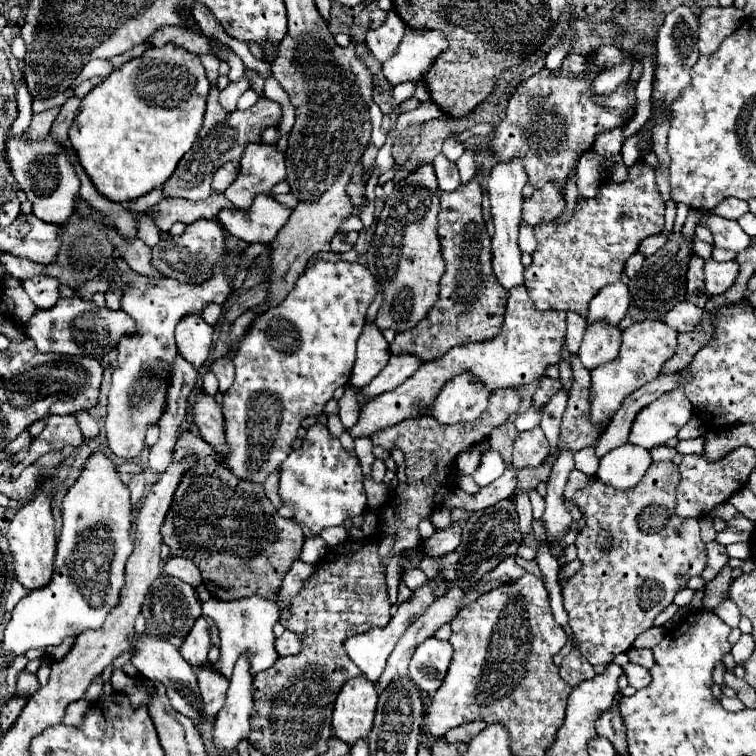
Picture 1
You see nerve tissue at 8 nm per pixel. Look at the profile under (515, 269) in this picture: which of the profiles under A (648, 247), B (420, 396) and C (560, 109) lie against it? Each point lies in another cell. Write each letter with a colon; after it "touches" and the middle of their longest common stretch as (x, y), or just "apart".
A: apart
B: touches (515, 287)
C: touches (522, 163)

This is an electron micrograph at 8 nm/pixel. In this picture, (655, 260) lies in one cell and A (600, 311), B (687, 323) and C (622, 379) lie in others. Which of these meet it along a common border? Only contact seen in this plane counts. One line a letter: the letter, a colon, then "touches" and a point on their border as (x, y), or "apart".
A: touches (628, 304)
B: touches (671, 307)
C: touches (641, 320)

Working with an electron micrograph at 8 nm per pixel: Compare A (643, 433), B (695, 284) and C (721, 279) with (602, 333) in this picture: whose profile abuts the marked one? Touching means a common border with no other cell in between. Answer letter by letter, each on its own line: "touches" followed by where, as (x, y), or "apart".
A: apart
B: apart
C: apart

